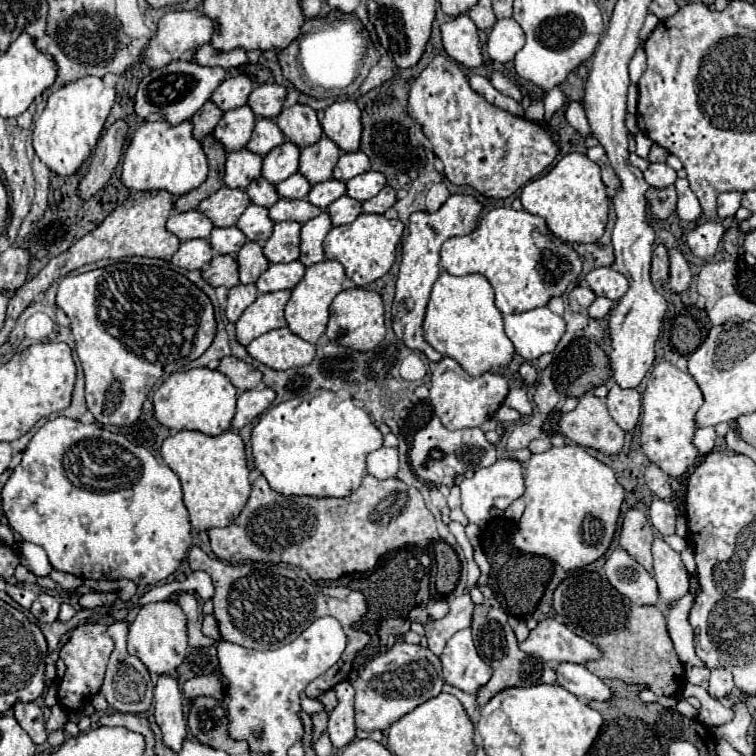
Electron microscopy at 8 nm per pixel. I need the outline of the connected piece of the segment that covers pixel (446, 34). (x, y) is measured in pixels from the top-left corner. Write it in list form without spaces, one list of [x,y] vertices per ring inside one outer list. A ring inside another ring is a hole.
[[[467,13],[457,15],[441,25],[441,39],[447,55],[465,65],[465,67],[479,67],[481,65],[481,49],[479,49],[479,35],[477,27]]]

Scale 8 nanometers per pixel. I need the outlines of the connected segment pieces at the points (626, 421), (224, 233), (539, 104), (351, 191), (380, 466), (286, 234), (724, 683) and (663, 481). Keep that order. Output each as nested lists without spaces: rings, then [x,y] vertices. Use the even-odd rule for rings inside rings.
[[[611,385],[609,395],[607,395],[607,409],[613,421],[629,433],[639,419],[639,409],[641,409],[641,395],[637,389],[621,389],[619,385]]]
[[[215,227],[209,235],[209,243],[221,255],[235,255],[247,243],[247,237],[237,227]]]
[[[533,100],[525,112],[525,118],[530,121],[542,121],[544,119],[544,104],[542,100]]]
[[[367,171],[347,181],[347,195],[357,201],[367,201],[373,195],[377,195],[383,189],[383,185],[385,185],[385,177],[381,173]]]
[[[381,447],[367,455],[367,473],[377,479],[389,479],[397,473],[397,449],[395,447]]]
[[[275,223],[273,235],[263,247],[263,255],[271,263],[289,263],[299,257],[299,223]]]
[[[725,667],[711,669],[711,679],[709,679],[709,695],[715,699],[721,699],[729,691],[733,691],[733,675]]]
[[[653,463],[647,465],[645,469],[645,481],[647,481],[647,487],[651,489],[653,495],[661,497],[661,499],[667,499],[671,495],[671,485],[669,485],[669,477]]]

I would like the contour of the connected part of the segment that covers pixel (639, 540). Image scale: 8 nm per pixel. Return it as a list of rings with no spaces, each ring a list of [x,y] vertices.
[[[629,509],[629,511],[623,515],[619,545],[621,545],[637,563],[641,563],[649,573],[653,571],[651,539],[653,539],[653,531],[651,531],[651,525],[649,525],[647,517],[645,517],[641,511]]]

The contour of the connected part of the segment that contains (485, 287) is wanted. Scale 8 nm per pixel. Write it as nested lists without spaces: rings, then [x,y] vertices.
[[[443,271],[433,285],[423,321],[425,341],[445,357],[455,359],[469,375],[481,375],[501,365],[509,365],[513,343],[503,331],[501,311],[493,303],[493,289],[489,281],[479,275],[455,277]]]

